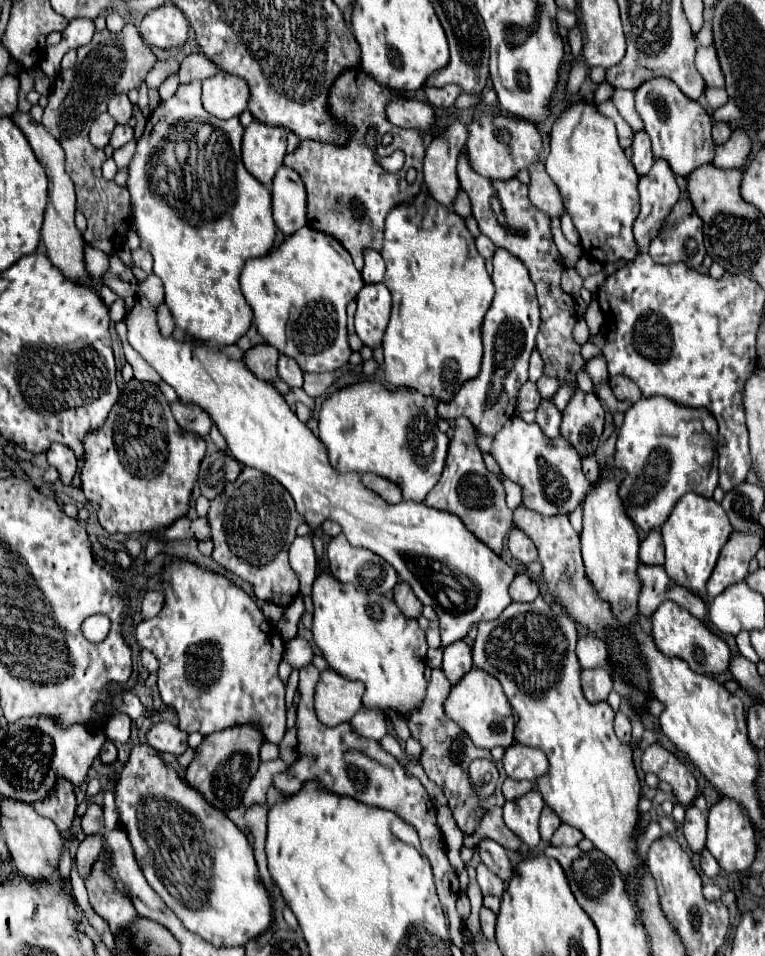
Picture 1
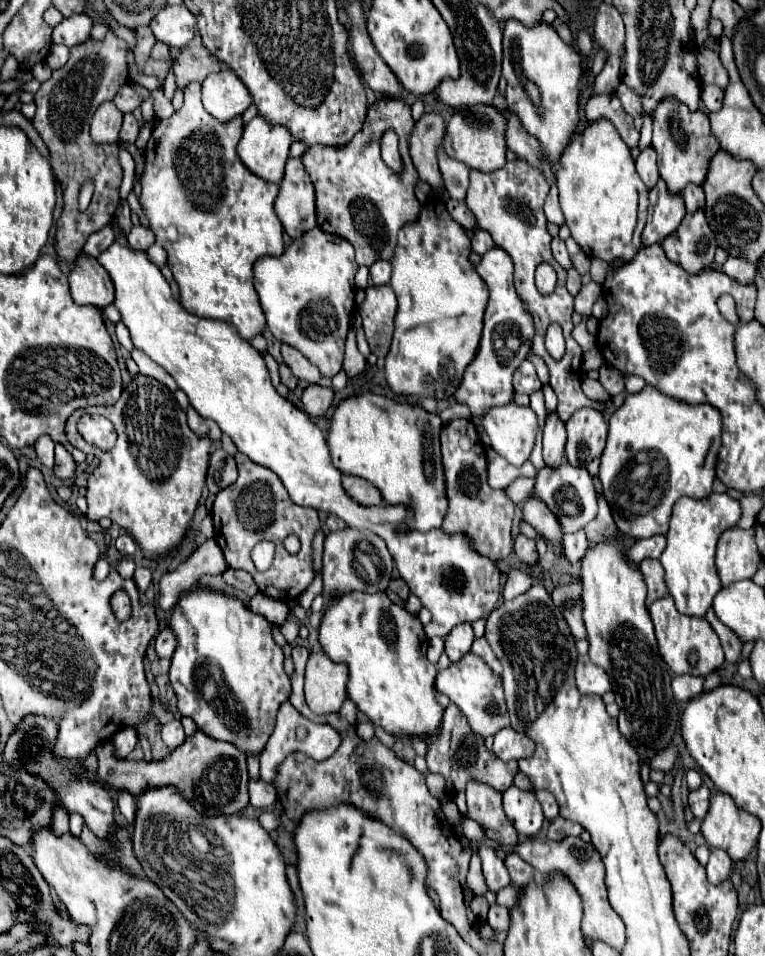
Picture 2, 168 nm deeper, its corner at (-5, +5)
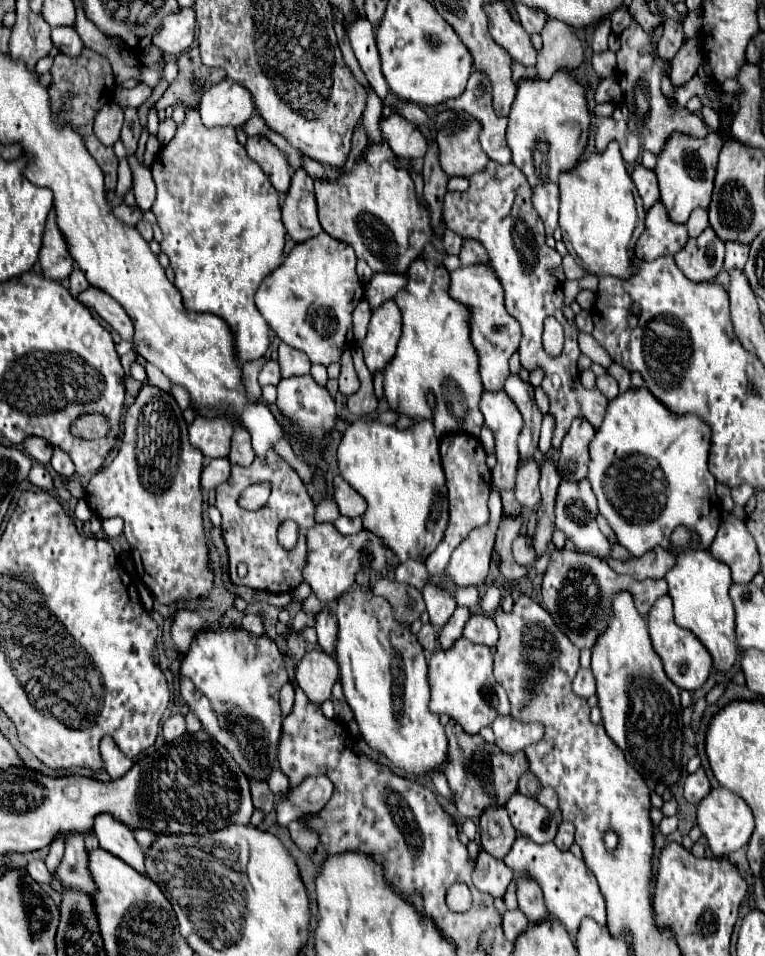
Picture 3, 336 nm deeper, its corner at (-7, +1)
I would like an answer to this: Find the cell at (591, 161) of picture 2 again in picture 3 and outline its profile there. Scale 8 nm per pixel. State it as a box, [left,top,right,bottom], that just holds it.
[560,141,646,277]

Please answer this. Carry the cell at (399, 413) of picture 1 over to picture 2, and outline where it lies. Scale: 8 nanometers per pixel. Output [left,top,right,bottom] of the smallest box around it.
[328,393,446,531]

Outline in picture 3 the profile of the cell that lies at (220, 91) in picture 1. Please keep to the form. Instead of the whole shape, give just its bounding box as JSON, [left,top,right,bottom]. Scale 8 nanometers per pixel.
[200,77,252,127]

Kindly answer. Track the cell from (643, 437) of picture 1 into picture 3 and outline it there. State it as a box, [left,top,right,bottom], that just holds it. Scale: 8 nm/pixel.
[588,387,722,557]

